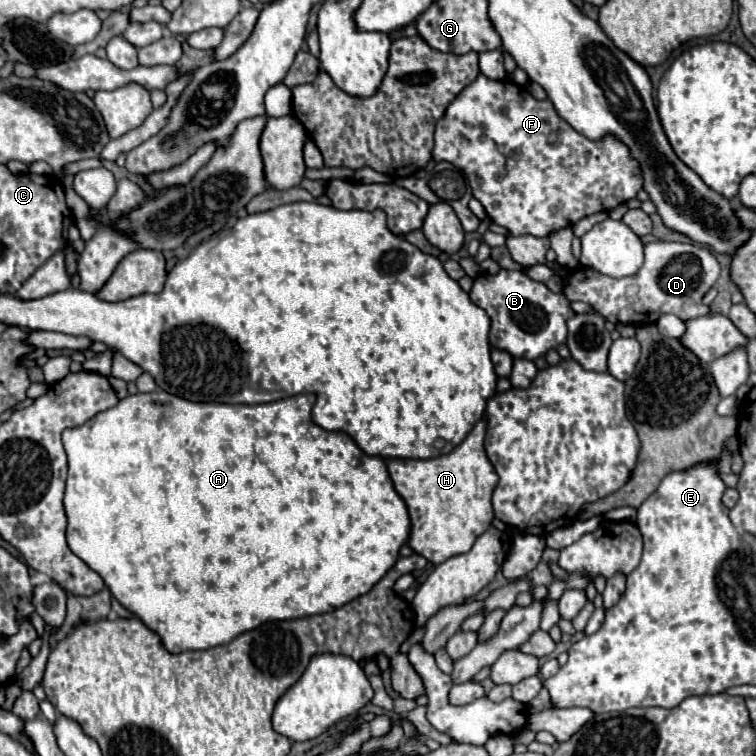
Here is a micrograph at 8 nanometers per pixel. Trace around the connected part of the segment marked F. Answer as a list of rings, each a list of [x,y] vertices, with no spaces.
[[[479,75],[471,85],[467,85],[439,119],[433,159],[459,167],[471,185],[473,197],[481,201],[489,219],[505,227],[513,237],[549,237],[563,227],[575,225],[583,217],[601,211],[609,213],[617,205],[635,199],[643,189],[639,161],[631,157],[631,151],[623,141],[613,135],[605,135],[597,141],[587,139],[557,115],[549,99],[537,101],[525,87],[519,87],[509,79],[493,81],[485,75]]]

